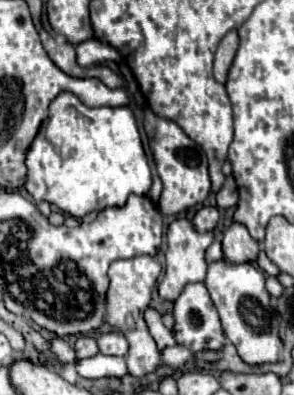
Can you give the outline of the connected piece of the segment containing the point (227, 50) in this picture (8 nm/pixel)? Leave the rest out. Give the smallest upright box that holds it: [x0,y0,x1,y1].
[214,31,238,83]

